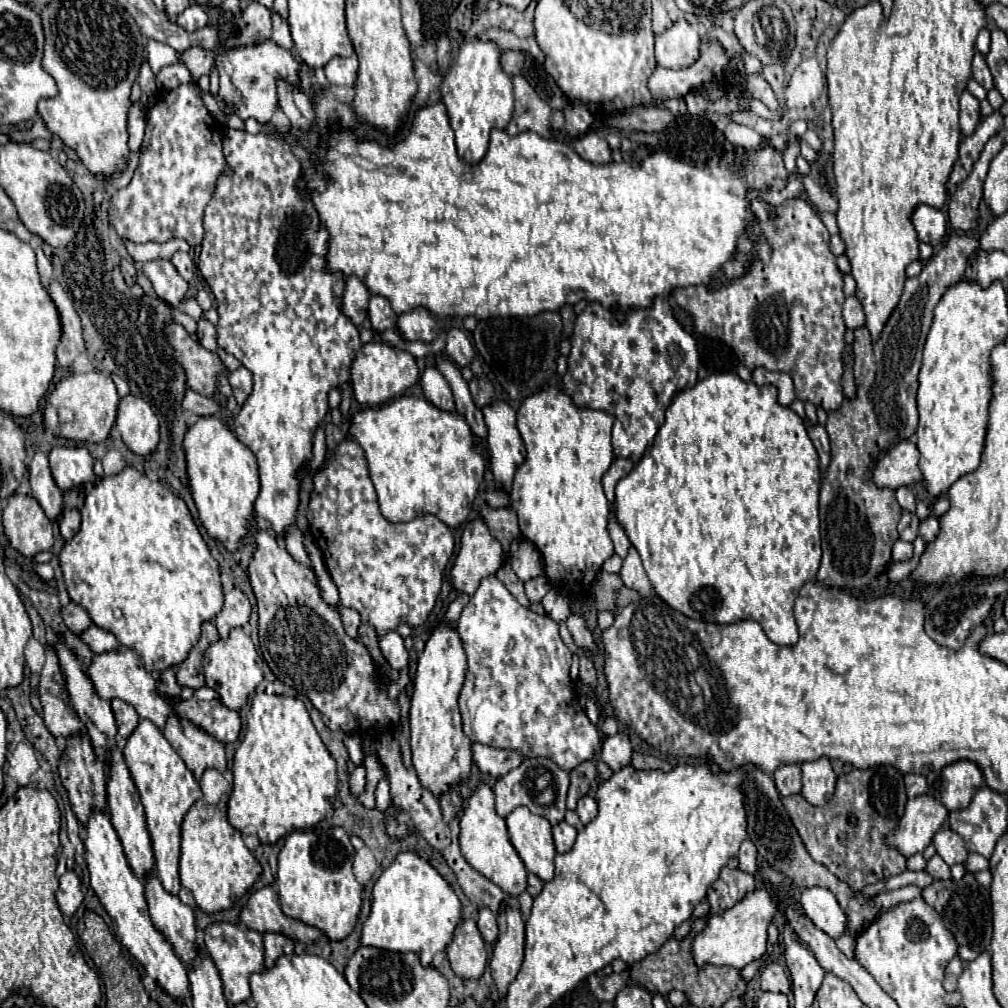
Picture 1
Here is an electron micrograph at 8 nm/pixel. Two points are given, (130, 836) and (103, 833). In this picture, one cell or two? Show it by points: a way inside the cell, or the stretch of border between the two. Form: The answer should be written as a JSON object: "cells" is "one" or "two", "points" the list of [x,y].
{"cells":"two","points":[[106,810],[111,815],[111,823],[117,835],[119,835],[129,867],[144,882]]}

